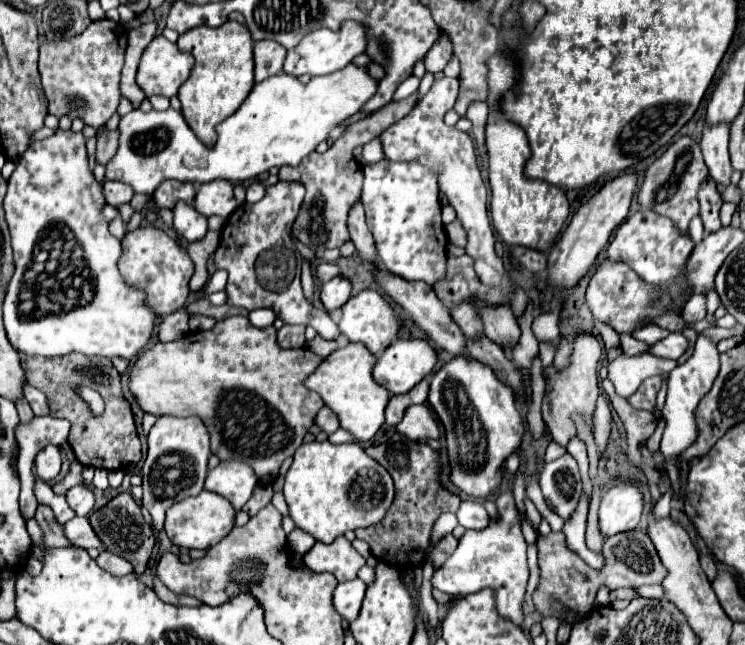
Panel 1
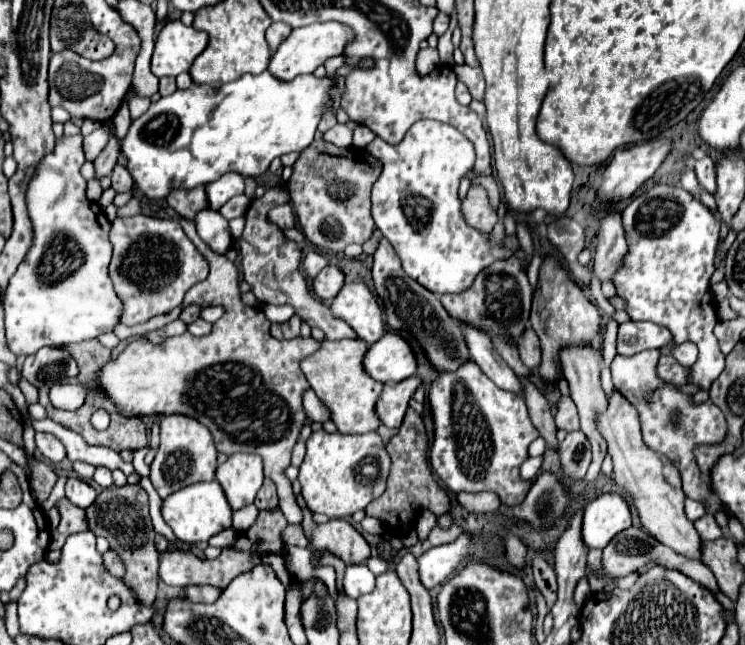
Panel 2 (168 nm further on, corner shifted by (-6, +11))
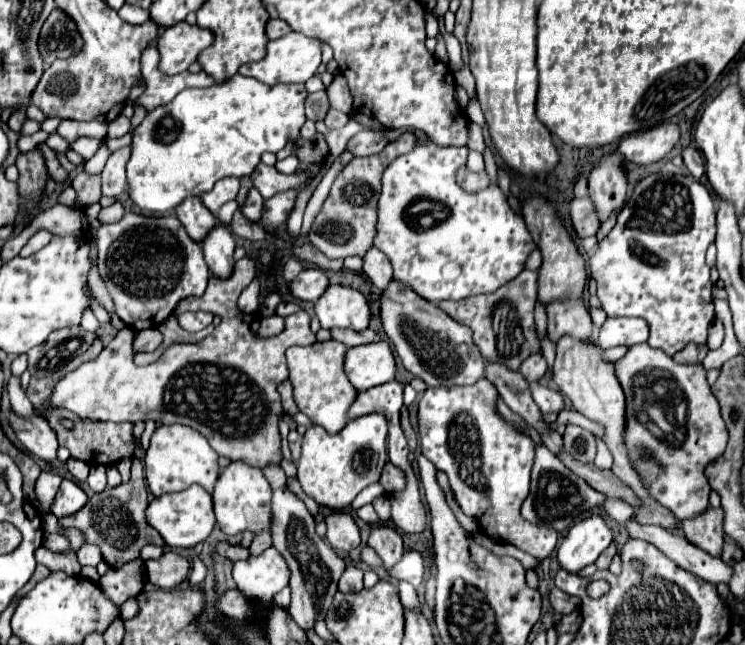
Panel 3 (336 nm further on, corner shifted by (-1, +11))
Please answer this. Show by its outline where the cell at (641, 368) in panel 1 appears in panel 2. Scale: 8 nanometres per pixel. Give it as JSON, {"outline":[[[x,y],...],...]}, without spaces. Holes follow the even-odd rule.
{"outline":[[[654,349],[636,353],[632,357],[616,355],[612,361],[612,381],[614,381],[616,389],[638,409],[644,443],[650,449],[666,455],[672,461],[672,465],[678,467],[684,493],[690,499],[704,503],[704,507],[708,509],[708,513],[704,517],[694,521],[694,527],[696,527],[698,535],[702,537],[702,541],[722,539],[724,533],[714,519],[714,513],[720,509],[720,499],[716,495],[712,495],[708,489],[708,483],[704,483],[700,479],[700,469],[694,461],[692,449],[696,445],[702,445],[702,443],[710,443],[710,445],[720,443],[724,439],[724,433],[726,433],[726,419],[724,419],[722,411],[712,401],[704,401],[700,405],[694,405],[688,395],[678,393],[668,383],[662,383],[656,375],[658,359],[660,359],[660,351],[654,351]]]}

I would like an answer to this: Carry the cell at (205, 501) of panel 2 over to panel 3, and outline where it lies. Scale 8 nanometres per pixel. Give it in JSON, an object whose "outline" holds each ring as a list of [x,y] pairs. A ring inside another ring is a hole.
{"outline":[[[191,485],[189,489],[185,489],[181,493],[169,493],[169,495],[155,497],[149,503],[145,517],[147,517],[147,523],[153,529],[157,529],[157,533],[163,537],[165,545],[169,545],[169,547],[183,547],[183,549],[195,547],[197,543],[205,541],[215,527],[211,495],[205,493],[205,489],[201,489],[199,485]]]}

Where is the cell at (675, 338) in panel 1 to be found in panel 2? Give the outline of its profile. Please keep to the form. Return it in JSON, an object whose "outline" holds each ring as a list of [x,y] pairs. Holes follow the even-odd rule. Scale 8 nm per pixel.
{"outline":[[[622,323],[618,329],[618,353],[620,355],[636,355],[644,349],[662,349],[674,343],[672,333],[656,323]]]}

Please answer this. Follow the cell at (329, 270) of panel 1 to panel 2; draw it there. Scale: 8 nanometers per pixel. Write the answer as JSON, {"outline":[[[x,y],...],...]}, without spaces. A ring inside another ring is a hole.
{"outline":[[[310,251],[310,253],[306,253],[306,257],[304,257],[304,263],[302,263],[302,267],[304,267],[304,273],[306,273],[308,277],[314,277],[314,275],[316,275],[318,271],[322,271],[326,265],[328,265],[328,257],[324,257],[324,255],[316,253],[316,251]]]}

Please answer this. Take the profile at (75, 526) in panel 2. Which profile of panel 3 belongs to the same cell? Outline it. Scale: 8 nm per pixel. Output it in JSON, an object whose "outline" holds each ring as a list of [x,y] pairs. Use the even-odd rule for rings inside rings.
{"outline":[[[43,471],[37,477],[37,481],[35,481],[35,495],[41,501],[41,505],[43,505],[45,511],[49,509],[55,493],[59,489],[59,485],[61,485],[61,475],[57,475],[53,471]]]}

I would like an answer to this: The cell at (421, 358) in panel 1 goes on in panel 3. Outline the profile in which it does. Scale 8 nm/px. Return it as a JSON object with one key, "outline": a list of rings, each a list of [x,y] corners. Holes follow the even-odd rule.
{"outline":[[[377,341],[347,349],[345,375],[357,391],[391,381],[395,377],[395,359],[389,343]]]}

